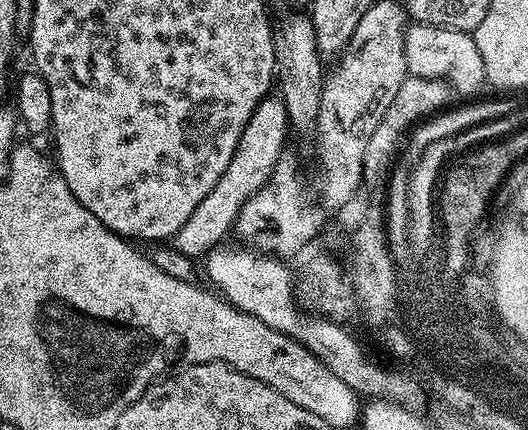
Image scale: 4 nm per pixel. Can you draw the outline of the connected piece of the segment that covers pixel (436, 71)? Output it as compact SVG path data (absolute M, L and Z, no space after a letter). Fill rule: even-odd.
M409 24L404 33L406 65L409 74L420 78L438 78L447 82L457 94L476 92L485 84L485 68L476 38L467 30L443 28L440 25Z

